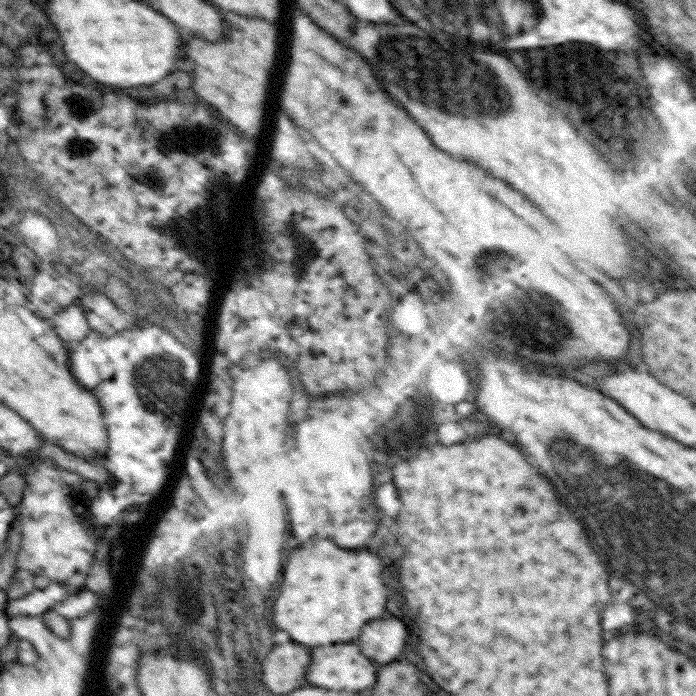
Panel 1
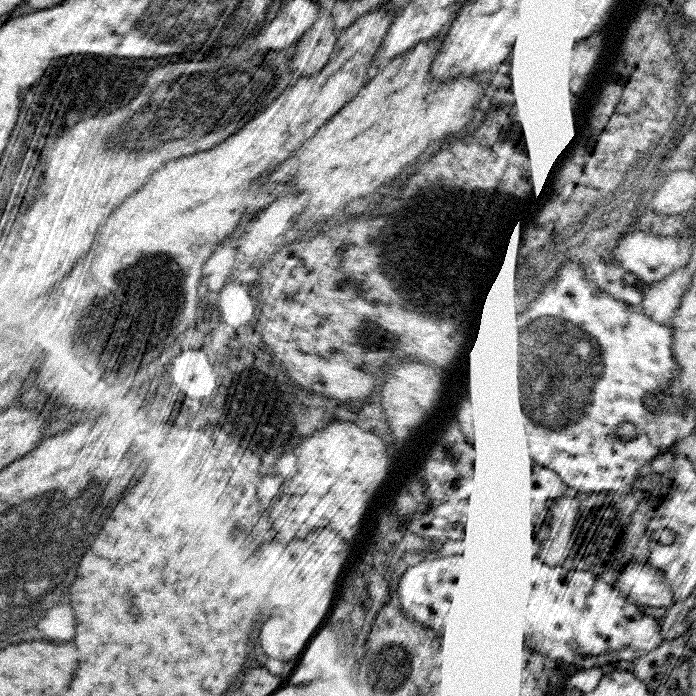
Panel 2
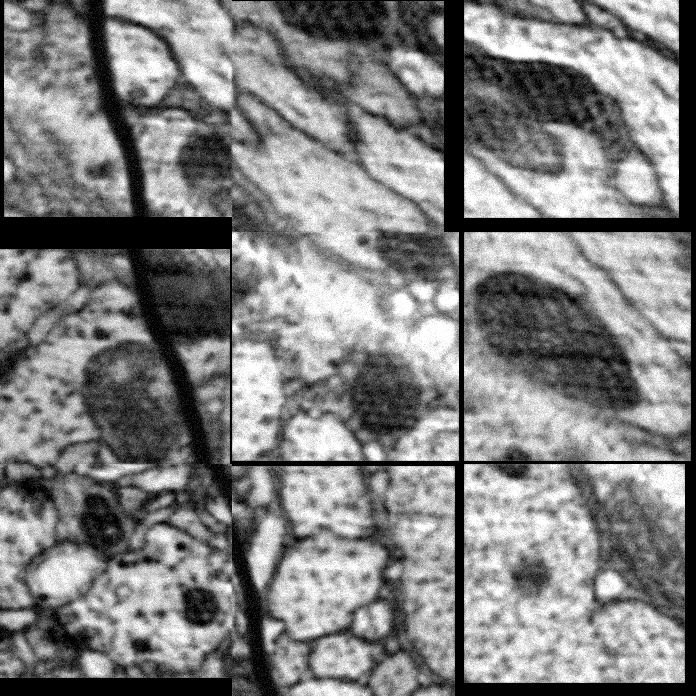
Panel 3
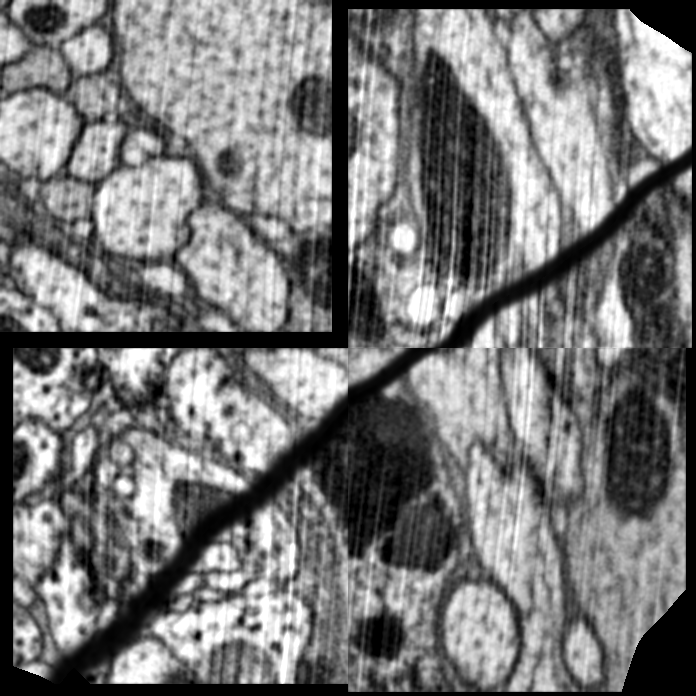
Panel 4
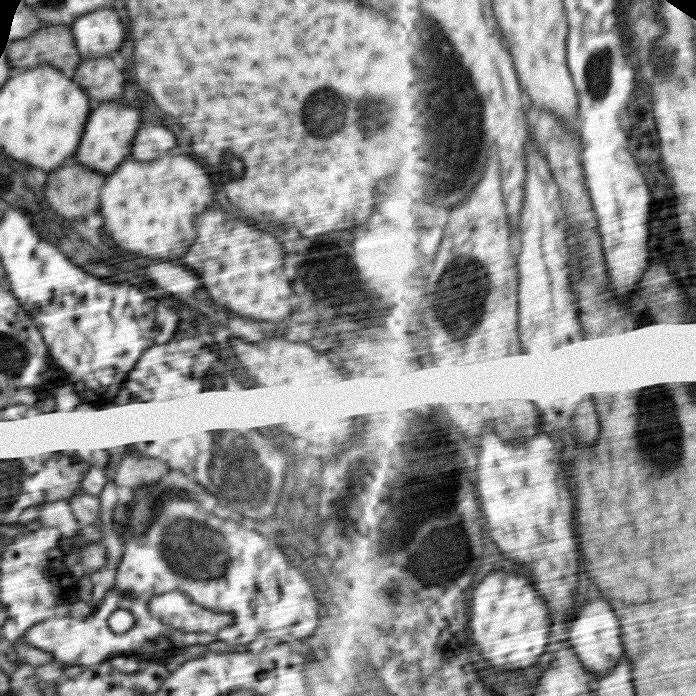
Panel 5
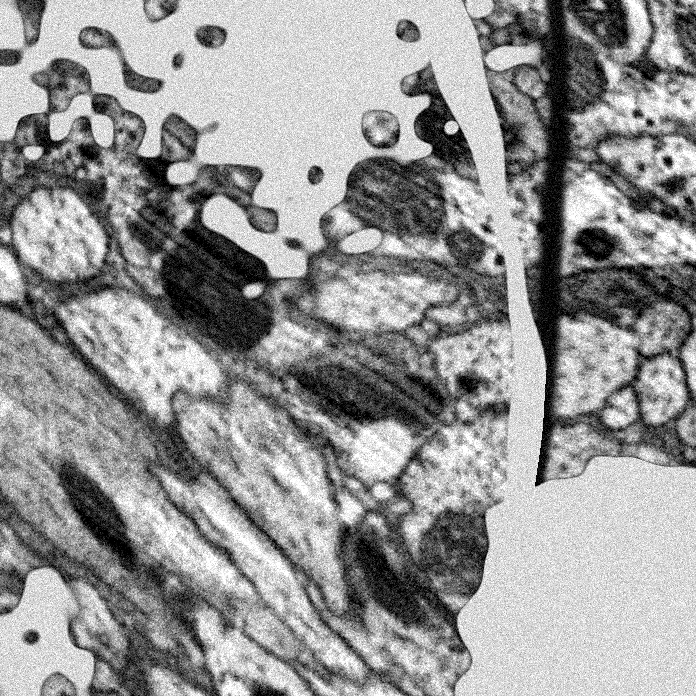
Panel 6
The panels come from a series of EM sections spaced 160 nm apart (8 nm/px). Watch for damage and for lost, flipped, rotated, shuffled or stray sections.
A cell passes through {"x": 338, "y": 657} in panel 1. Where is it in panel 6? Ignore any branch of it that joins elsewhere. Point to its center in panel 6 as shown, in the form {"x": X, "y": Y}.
{"x": 663, "y": 390}

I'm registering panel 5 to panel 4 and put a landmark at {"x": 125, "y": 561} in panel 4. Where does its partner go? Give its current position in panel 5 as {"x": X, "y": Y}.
{"x": 94, "y": 573}

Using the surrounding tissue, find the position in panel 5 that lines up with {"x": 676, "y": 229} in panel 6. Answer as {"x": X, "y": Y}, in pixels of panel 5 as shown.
{"x": 11, "y": 264}

